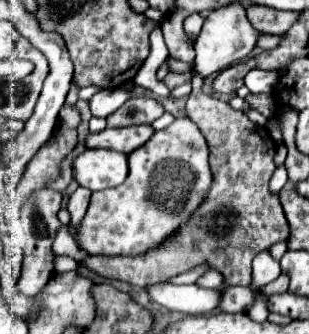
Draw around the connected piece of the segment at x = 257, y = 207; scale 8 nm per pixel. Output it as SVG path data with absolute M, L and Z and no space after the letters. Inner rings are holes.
M203 77L193 79L193 91L187 101L187 115L201 127L211 151L209 163L213 171L213 187L205 199L205 205L193 213L189 227L169 239L165 247L153 249L139 257L91 255L89 259L85 259L83 265L97 271L99 275L145 287L149 283L171 279L201 263L209 263L209 267L225 275L225 285L249 285L253 257L259 251L267 251L273 243L289 237L289 223L283 215L279 195L271 193L269 189L269 181L275 171L273 137L267 131L259 131L265 127L249 121L243 111L235 111L229 103L201 93L201 85ZM217 215L227 215L233 225L217 229Z

